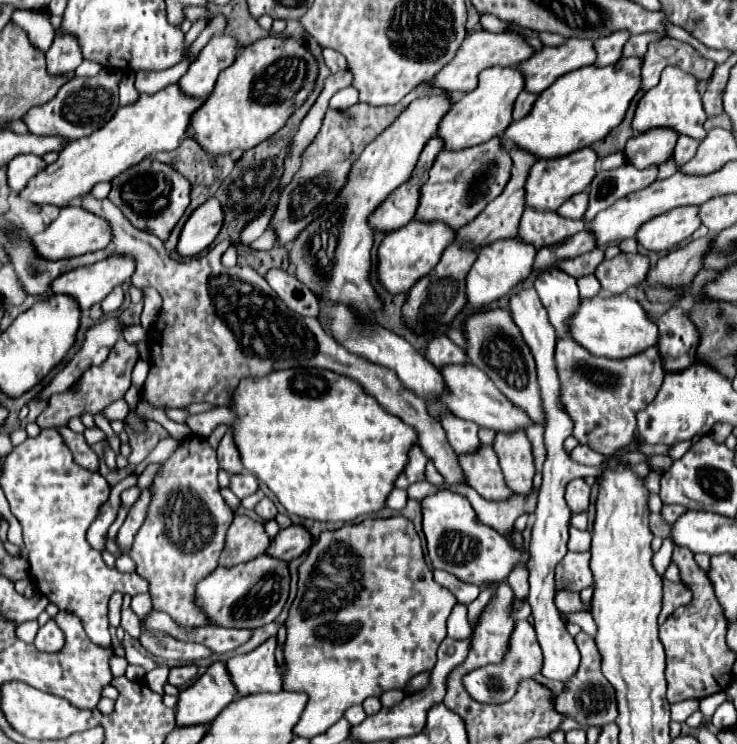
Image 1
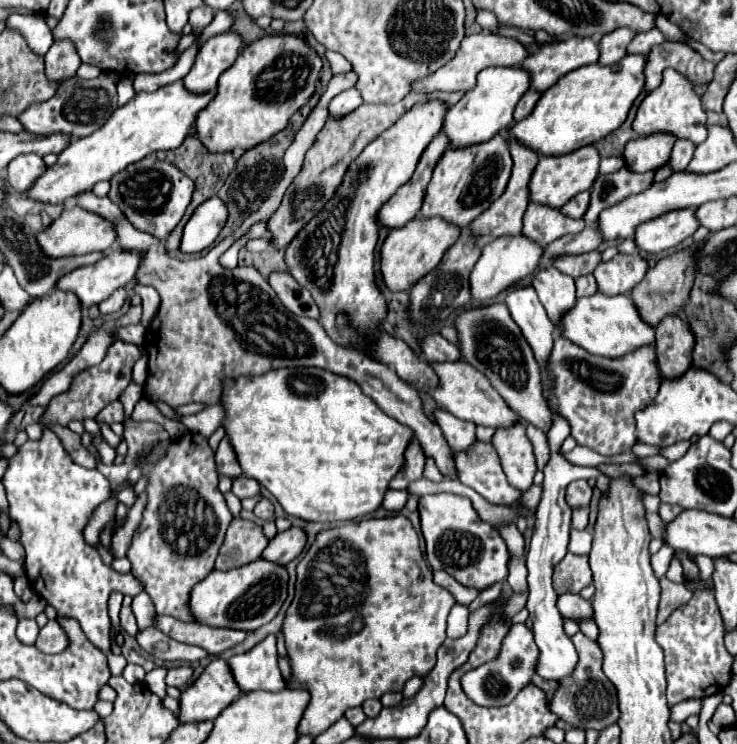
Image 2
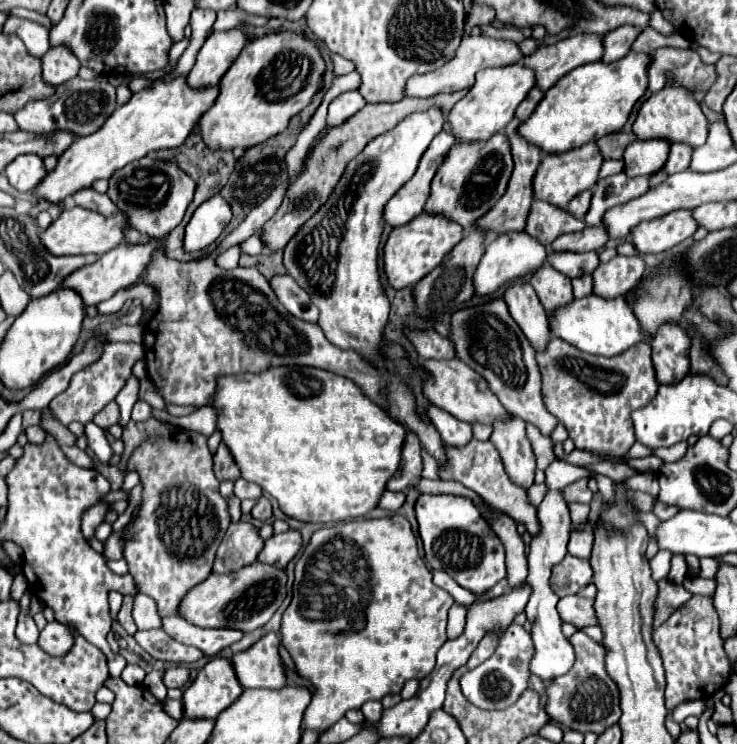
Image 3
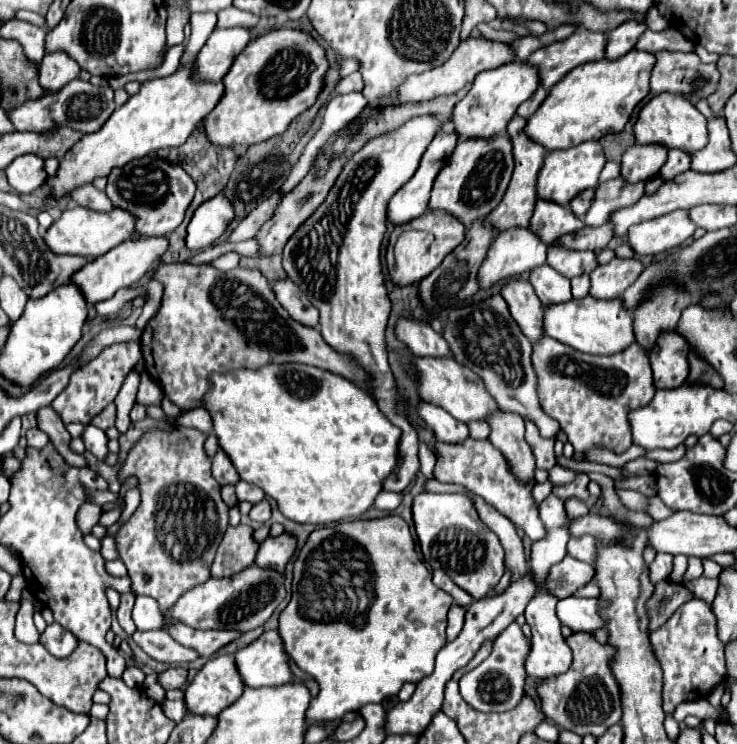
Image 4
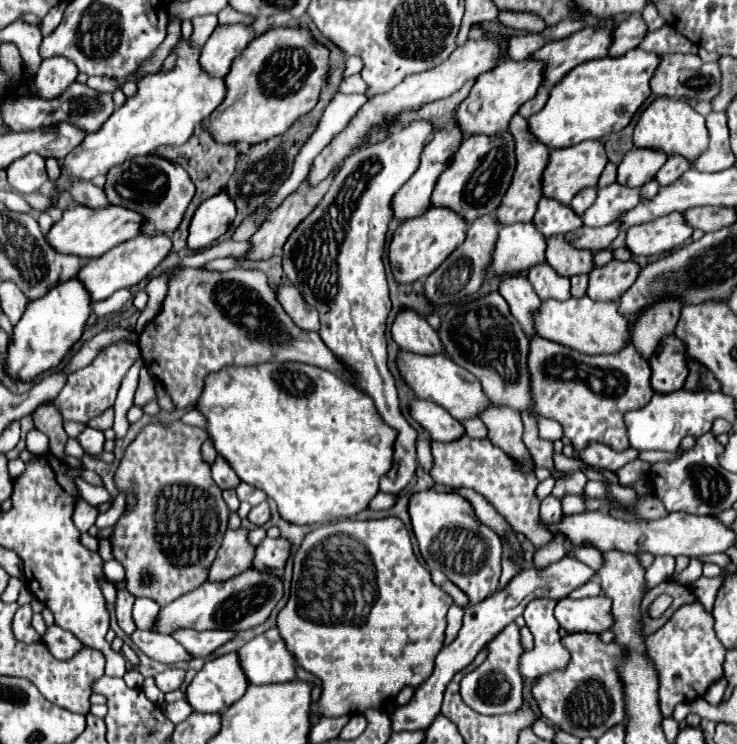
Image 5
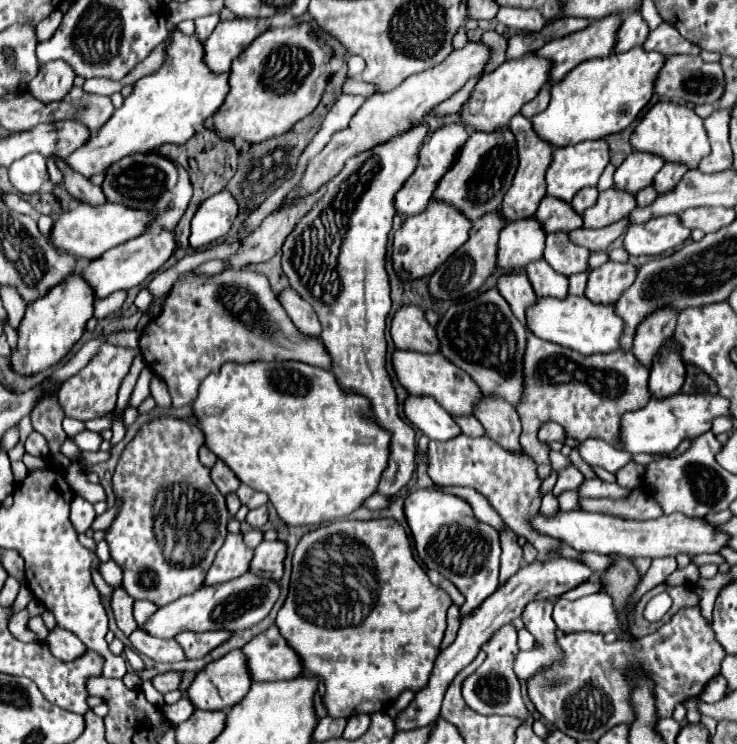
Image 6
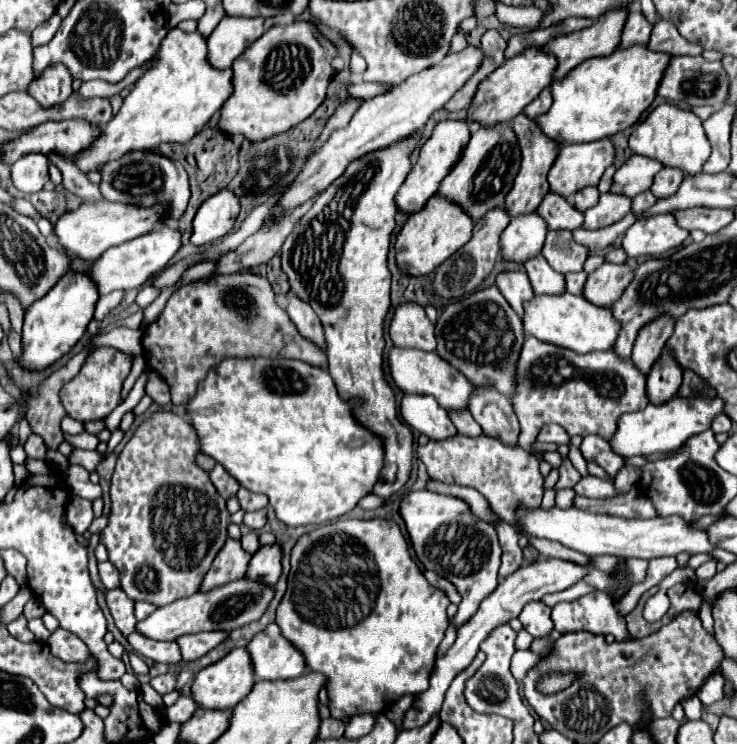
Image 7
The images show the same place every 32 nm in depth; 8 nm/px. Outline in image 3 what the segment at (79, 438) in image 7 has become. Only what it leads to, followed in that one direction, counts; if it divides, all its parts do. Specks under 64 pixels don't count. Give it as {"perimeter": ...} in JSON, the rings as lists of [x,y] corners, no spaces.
{"perimeter":[[[90,422],[90,424],[86,426],[86,436],[88,436],[88,446],[94,450],[94,454],[98,456],[98,460],[102,460],[104,464],[110,464],[114,452],[112,452],[112,448],[110,448],[110,444],[108,444],[108,440],[106,440],[102,428],[96,426],[94,422]]]}

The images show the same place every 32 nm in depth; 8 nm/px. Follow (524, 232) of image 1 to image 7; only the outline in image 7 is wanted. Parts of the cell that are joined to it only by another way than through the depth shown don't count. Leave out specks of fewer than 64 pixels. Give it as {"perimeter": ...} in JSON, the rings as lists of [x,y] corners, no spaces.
{"perimeter":[[[556,194],[544,196],[538,208],[538,216],[546,220],[548,230],[576,230],[584,222],[584,216],[572,206],[572,202]]]}

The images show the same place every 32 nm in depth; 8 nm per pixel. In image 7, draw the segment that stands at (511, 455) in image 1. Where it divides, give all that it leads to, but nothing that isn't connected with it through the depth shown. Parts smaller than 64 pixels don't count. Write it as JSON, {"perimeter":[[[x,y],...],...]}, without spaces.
{"perimeter":[[[476,388],[468,406],[474,420],[482,426],[484,434],[498,438],[508,446],[518,446],[520,424],[512,404],[494,388]]]}

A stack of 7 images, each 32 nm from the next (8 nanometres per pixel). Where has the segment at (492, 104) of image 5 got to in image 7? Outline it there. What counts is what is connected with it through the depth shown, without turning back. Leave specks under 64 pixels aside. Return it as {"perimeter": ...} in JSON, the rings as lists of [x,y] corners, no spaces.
{"perimeter":[[[528,48],[520,56],[506,60],[502,66],[498,66],[490,76],[486,76],[478,84],[478,90],[468,108],[468,120],[480,124],[482,128],[506,124],[516,114],[520,114],[522,108],[530,104],[544,86],[550,86],[554,68],[556,68],[556,58],[540,52],[540,48]]]}

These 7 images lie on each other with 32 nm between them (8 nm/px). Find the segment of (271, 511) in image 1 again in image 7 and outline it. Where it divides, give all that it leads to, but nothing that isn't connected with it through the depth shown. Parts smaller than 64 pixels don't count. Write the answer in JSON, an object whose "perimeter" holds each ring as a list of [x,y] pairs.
{"perimeter":[[[260,508],[256,512],[248,512],[244,516],[244,524],[252,530],[260,530],[266,524],[266,508]]]}

